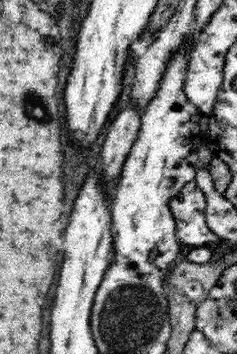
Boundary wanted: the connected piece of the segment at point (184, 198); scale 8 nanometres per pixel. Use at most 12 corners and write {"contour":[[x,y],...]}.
{"contour":[[195,180],[170,201],[180,244],[220,242],[208,224],[206,196]]}

